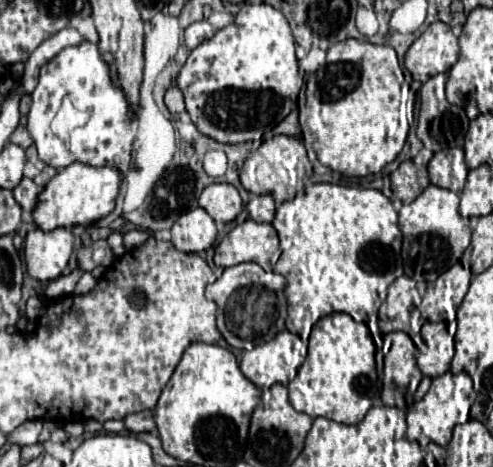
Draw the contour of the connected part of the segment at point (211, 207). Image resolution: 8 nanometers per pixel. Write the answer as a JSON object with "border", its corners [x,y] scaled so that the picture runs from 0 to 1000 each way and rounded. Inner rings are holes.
{"border":[[[467,392],[422,396],[410,409],[410,418],[402,426],[402,439],[410,448],[418,448],[438,478],[467,478],[467,473],[475,473],[479,460],[495,443],[483,405],[475,396],[467,396]]]}

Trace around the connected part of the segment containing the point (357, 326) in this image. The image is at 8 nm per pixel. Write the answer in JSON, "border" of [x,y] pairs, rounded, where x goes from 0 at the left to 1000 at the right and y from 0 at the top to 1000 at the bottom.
{"border":[[[706,670],[653,679],[633,700],[621,773],[584,820],[592,872],[629,893],[661,893],[702,910],[730,906],[771,842],[759,756],[763,739],[742,692],[722,692]]]}

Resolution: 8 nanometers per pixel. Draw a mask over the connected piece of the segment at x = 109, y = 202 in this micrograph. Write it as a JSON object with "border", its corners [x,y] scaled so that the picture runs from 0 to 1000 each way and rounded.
{"border":[[[162,345],[122,362],[105,388],[89,400],[77,426],[77,443],[65,456],[69,478],[85,495],[105,495],[110,486],[146,486],[146,482],[183,482],[207,465],[215,465],[239,422],[243,370],[227,358],[187,358]]]}

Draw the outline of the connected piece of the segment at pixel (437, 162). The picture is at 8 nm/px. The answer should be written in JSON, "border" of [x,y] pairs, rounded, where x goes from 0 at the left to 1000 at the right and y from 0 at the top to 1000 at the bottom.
{"border":[[[931,315],[905,317],[880,328],[880,336],[868,349],[872,392],[913,409],[933,409],[941,400],[949,366],[941,323]]]}

